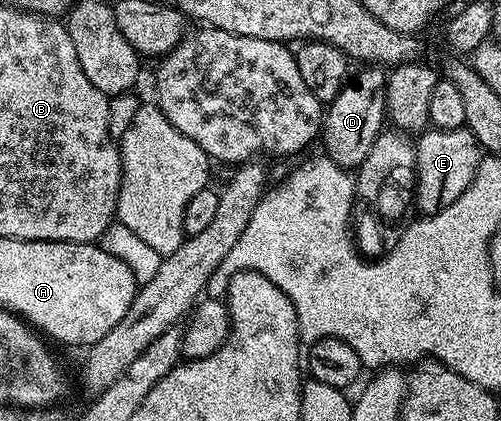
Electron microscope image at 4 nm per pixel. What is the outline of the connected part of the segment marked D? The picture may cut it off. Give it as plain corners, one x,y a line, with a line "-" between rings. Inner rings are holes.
367,64
362,69
326,107
321,127
321,143
327,149
324,150
326,157
348,172
354,171
365,156
369,156
377,136
385,129
388,71
379,64

